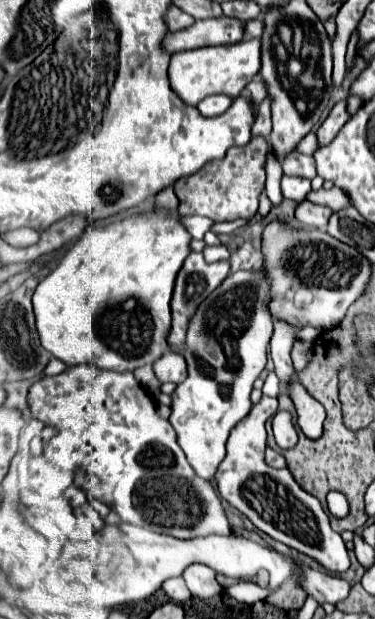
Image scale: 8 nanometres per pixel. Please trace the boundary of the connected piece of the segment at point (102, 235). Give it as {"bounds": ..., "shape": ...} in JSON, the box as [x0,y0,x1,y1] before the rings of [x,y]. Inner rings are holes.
{"bounds":[33,207,191,371],"shape":[[[149,207],[143,213],[107,225],[89,225],[33,293],[41,345],[67,365],[91,363],[111,371],[133,371],[157,361],[171,349],[167,343],[171,331],[171,295],[175,277],[189,253],[191,235],[181,217],[159,207]]]}

